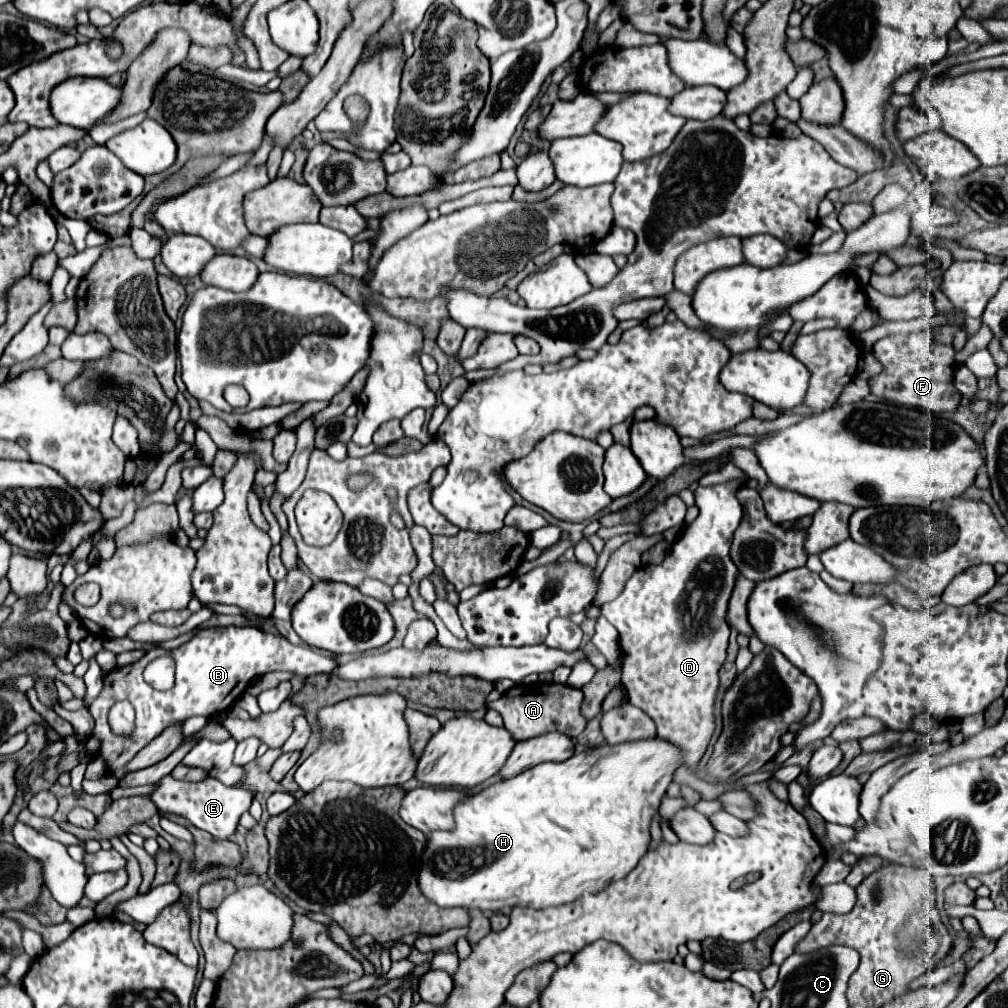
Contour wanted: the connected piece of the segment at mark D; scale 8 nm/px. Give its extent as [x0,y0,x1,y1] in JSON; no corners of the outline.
[601,481,743,767]

